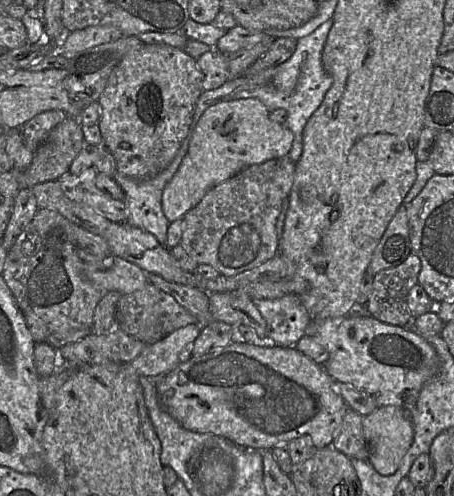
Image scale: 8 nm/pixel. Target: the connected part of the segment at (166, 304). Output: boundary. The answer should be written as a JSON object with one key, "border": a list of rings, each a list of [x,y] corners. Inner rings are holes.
{"border":[[[147,282],[135,292],[122,295],[117,302],[116,321],[119,329],[145,344],[154,344],[178,328],[196,323],[195,317],[172,296]]]}

